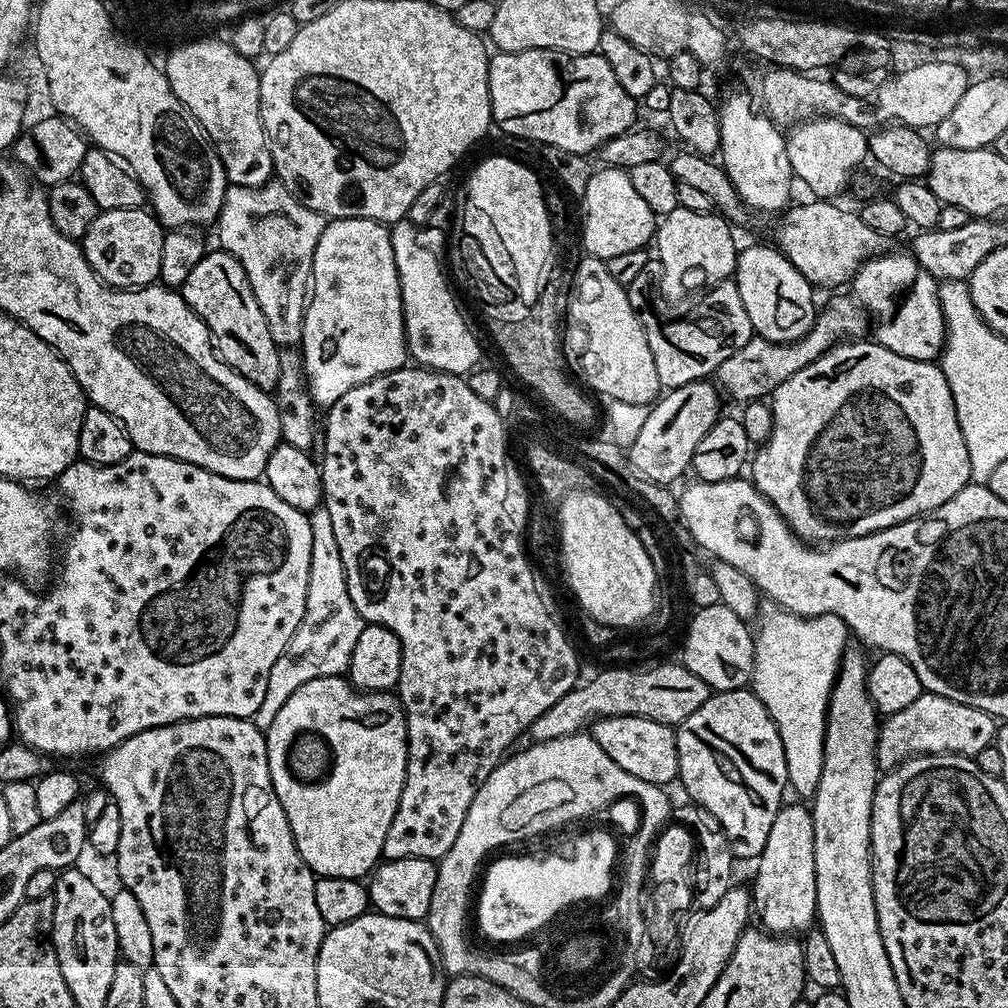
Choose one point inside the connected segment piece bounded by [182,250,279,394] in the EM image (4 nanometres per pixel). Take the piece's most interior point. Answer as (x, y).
(218, 290)

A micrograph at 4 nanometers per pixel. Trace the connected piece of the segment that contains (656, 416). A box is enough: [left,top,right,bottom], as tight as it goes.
[626,379,722,486]

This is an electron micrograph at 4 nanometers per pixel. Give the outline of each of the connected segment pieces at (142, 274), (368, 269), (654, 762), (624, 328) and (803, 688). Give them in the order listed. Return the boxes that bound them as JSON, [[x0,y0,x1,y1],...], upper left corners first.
[[84,207,165,288],[298,218,409,410],[590,716,679,786],[566,255,661,405],[750,606,850,798]]

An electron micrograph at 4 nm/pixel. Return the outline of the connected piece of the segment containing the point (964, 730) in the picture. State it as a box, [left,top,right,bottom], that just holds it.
[876,692,997,770]

